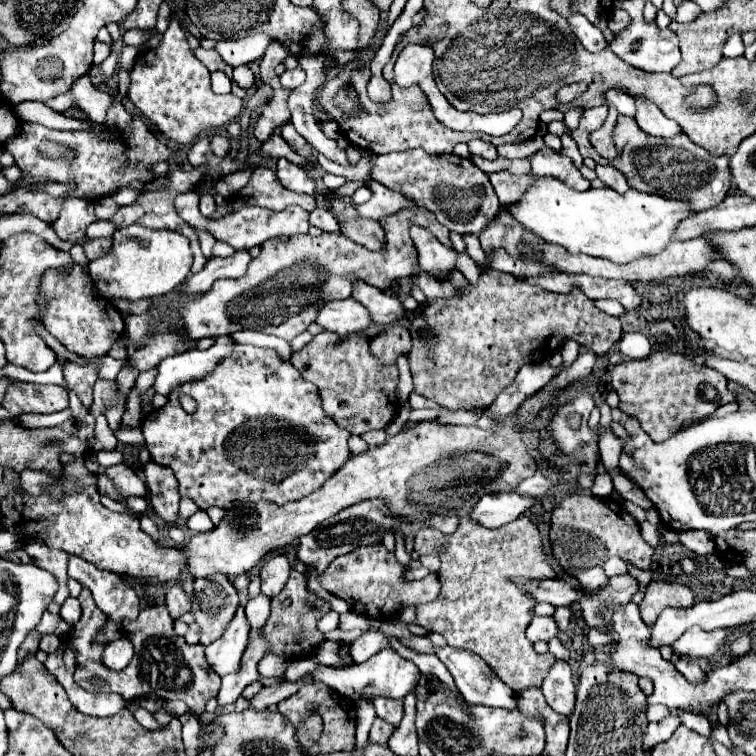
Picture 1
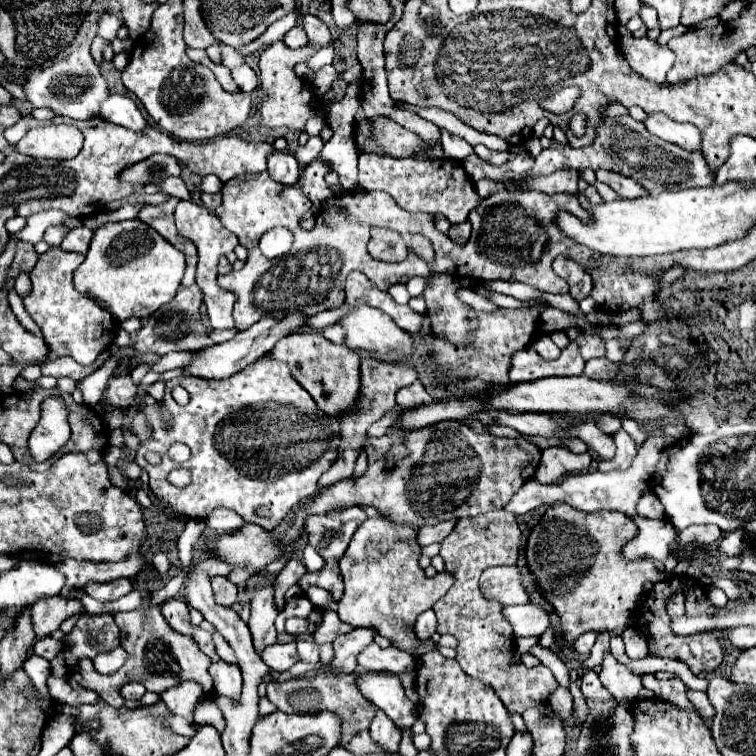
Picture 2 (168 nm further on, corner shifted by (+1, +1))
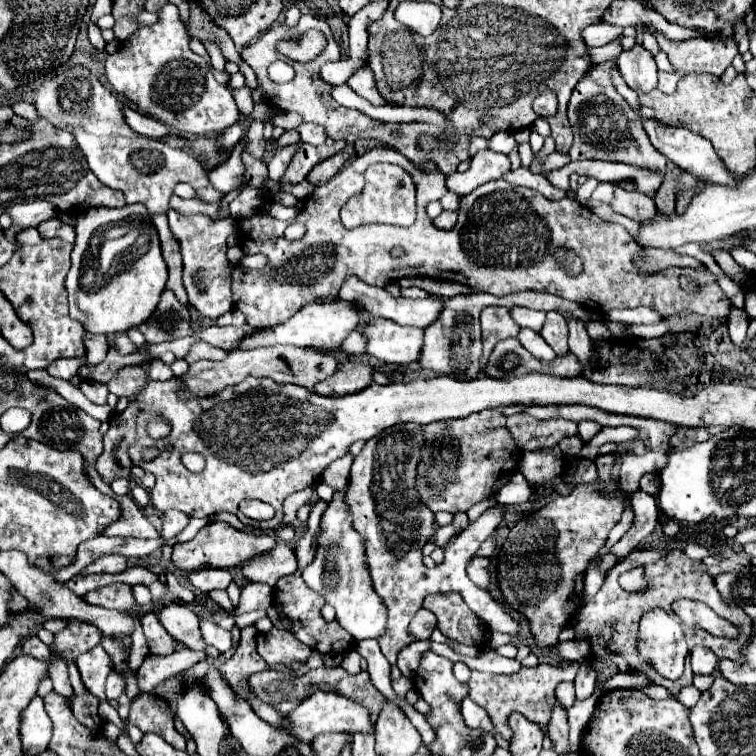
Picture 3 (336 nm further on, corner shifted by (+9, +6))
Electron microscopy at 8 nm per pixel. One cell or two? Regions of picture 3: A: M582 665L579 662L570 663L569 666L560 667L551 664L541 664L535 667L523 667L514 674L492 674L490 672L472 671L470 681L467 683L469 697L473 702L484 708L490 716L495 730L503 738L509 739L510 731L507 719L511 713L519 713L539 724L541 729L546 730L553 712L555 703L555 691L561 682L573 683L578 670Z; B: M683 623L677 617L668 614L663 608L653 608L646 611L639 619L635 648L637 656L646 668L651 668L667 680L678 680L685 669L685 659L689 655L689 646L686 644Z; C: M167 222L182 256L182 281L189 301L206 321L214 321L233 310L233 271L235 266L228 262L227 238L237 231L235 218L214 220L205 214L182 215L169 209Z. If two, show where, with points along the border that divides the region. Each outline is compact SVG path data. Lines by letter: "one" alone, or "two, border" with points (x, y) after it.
A: one
B: one
C: one

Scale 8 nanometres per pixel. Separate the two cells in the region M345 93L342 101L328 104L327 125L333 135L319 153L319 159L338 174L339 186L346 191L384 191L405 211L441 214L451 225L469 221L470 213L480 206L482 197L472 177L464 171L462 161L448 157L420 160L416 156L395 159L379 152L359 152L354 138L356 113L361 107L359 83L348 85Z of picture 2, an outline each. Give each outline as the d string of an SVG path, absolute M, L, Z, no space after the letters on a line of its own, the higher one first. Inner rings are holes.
M359 83L348 85L345 93L342 101L328 104L327 125L330 125L333 135L328 142L325 142L324 148L322 148L321 153L319 153L319 159L324 161L324 163L330 167L330 170L335 171L335 173L338 174L339 186L344 190L346 189L346 191L358 191L359 171L357 169L357 159L359 156L359 149L355 143L354 128L356 113L358 113L358 110L361 107Z
M359 152L357 159L360 190L384 191L397 205L410 213L441 214L451 225L469 221L470 213L480 206L482 197L476 190L472 177L464 171L462 161L442 159L395 159L379 152Z

